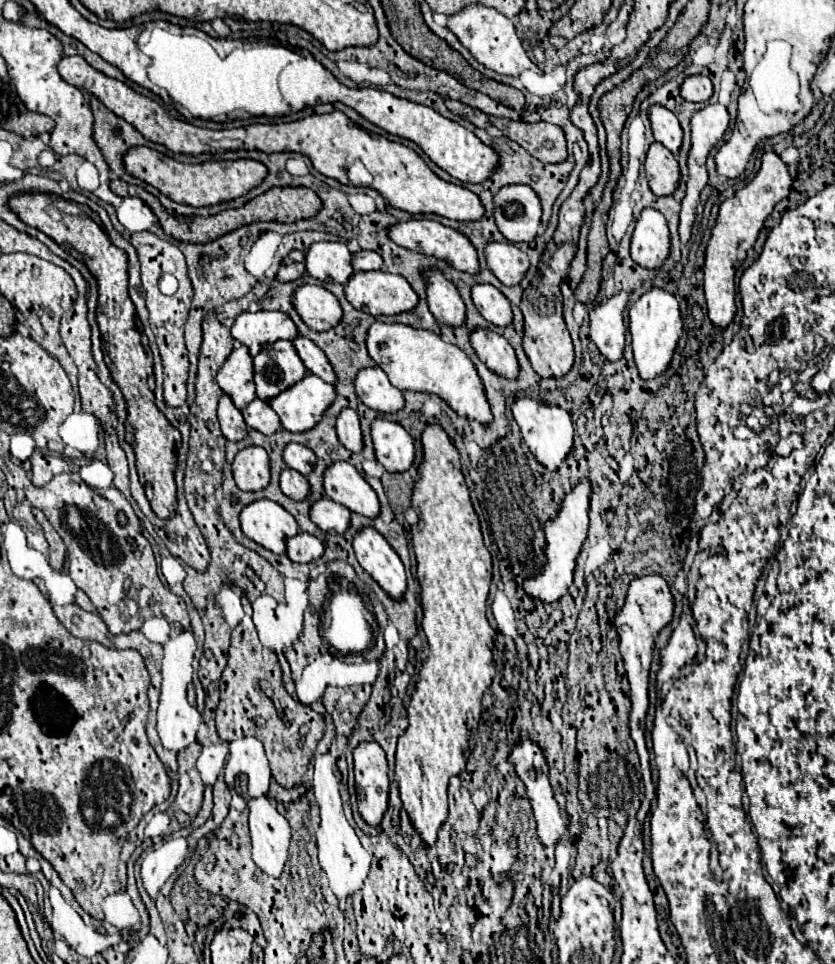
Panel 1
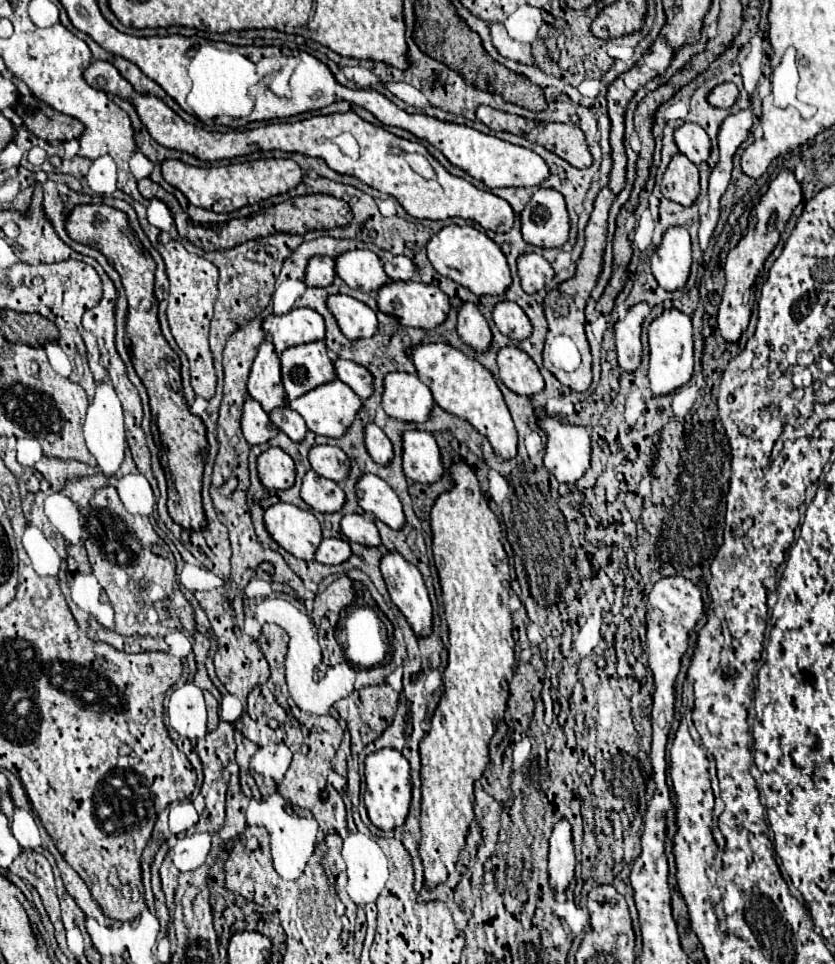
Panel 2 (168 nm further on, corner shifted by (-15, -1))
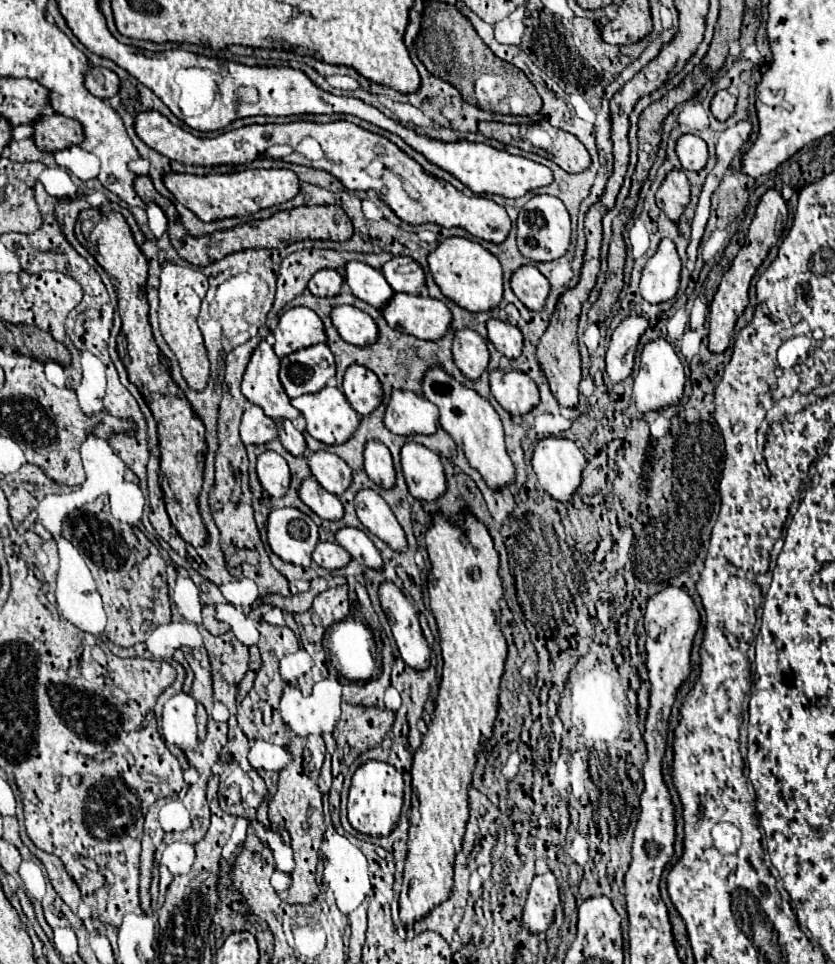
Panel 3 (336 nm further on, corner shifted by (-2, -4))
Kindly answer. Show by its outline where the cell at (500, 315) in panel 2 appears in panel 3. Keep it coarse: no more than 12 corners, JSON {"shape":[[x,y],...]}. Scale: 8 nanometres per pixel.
{"shape":[[498,318],[486,322],[488,340],[506,358],[522,352],[522,334]]}

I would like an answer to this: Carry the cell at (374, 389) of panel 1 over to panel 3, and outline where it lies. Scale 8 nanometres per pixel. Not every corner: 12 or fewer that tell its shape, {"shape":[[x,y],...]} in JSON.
{"shape":[[392,390],[384,424],[400,436],[434,434],[438,408]]}

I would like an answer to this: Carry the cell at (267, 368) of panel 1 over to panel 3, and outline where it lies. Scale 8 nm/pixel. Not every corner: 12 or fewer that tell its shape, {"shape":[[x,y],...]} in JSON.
{"shape":[[326,344],[280,360],[290,398],[322,390],[334,374]]}

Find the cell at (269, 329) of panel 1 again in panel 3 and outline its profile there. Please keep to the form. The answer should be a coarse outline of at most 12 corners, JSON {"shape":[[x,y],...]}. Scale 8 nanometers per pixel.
{"shape":[[304,306],[286,310],[272,334],[280,358],[326,340],[322,320]]}

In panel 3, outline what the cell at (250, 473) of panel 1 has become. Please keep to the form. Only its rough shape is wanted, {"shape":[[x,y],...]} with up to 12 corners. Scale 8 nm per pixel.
{"shape":[[262,452],[256,474],[270,496],[290,486],[290,470],[280,454]]}

